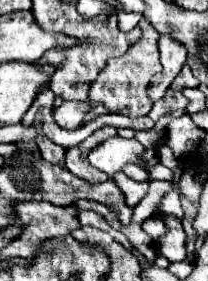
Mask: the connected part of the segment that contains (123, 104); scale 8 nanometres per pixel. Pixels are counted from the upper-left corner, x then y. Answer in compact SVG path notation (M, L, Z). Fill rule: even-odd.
M147 22L147 28L143 28L143 38L137 44L133 44L125 56L111 58L107 66L99 72L99 76L89 89L91 102L107 106L107 110L115 114L125 114L133 118L145 116L153 106L151 98L147 96L147 82L151 82L151 78L161 70L157 40L159 32Z

